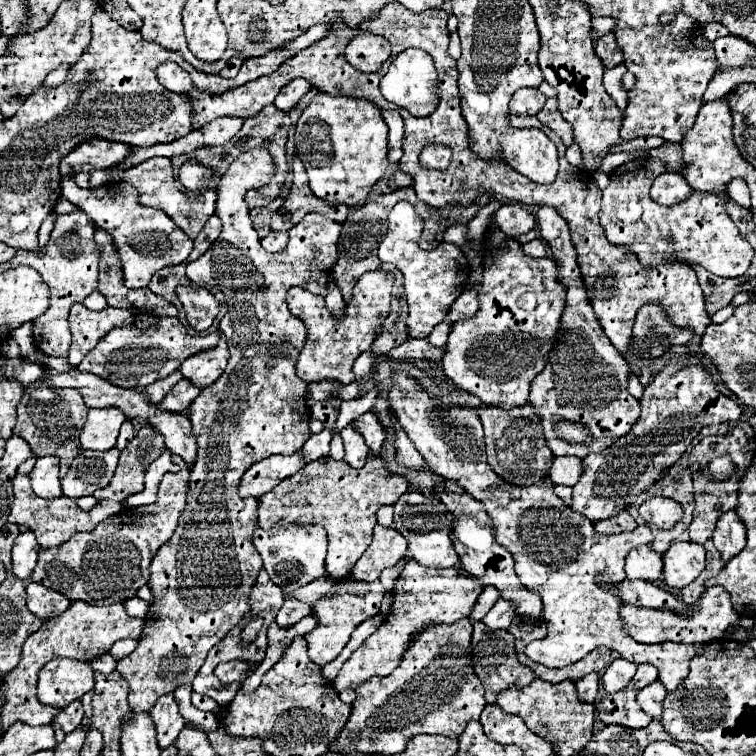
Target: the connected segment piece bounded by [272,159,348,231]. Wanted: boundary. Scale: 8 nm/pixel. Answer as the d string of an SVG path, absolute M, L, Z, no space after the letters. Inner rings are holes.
M300 159L294 161L294 183L290 197L284 201L284 207L272 217L272 229L274 231L290 231L294 225L302 221L308 213L320 213L330 217L336 223L342 223L348 215L348 207L342 203L328 203L318 197L308 187L306 169Z

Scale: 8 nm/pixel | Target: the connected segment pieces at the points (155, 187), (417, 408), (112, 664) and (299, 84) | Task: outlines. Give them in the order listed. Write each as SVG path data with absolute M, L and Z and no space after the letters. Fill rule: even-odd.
M152 157L152 159L146 159L144 163L140 163L132 169L122 171L120 181L130 183L138 191L140 205L162 209L190 239L198 237L198 233L202 231L202 227L206 225L210 215L216 211L216 189L208 187L206 193L200 193L200 195L188 195L188 193L176 189L174 187L172 163L166 157Z
M406 373L392 375L388 397L396 419L414 447L424 455L430 469L444 479L456 479L466 493L486 505L486 511L494 521L496 543L512 553L522 587L540 595L544 605L542 619L548 625L548 635L542 641L526 645L524 653L528 659L558 669L584 659L596 647L606 647L636 665L654 665L668 693L684 683L688 677L688 661L704 651L704 643L634 643L634 639L622 631L622 623L618 623L618 607L622 601L612 591L600 589L594 581L598 575L624 579L626 555L634 547L650 545L654 541L650 527L636 527L622 535L598 535L590 519L566 507L566 503L554 493L554 483L548 477L532 487L510 487L510 483L502 483L486 463L482 423L476 413L478 407L472 401L458 405L448 399L444 407L440 399L431 399L424 393L416 377ZM442 409L446 409L446 419Z
M108 653L108 655L98 657L98 659L96 659L96 661L92 661L90 665L92 665L92 669L94 669L94 671L100 671L100 673L110 673L112 669L116 669L116 659Z
M294 79L294 83L288 83L280 91L274 105L282 111L292 111L308 91L310 91L310 83L306 83L306 79Z

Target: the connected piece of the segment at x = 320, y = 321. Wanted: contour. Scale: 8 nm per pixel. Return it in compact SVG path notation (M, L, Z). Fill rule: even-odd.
M374 271L362 275L362 279L354 287L354 295L350 303L346 303L346 315L342 319L334 319L326 309L326 303L320 295L307 293L301 287L292 287L286 295L286 303L290 313L300 317L308 327L308 341L300 353L296 375L304 383L338 379L342 383L352 383L354 373L352 365L360 353L368 351L372 341L376 339L376 329L390 313L390 291L392 291L394 275L384 271Z

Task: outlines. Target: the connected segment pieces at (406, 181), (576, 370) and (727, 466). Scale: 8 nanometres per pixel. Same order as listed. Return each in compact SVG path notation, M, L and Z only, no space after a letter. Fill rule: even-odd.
M396 169L392 175L388 175L388 187L390 189L402 189L402 187L412 187L412 185L414 185L414 179L410 173Z
M540 207L536 219L540 237L546 241L552 259L558 265L558 283L566 287L566 309L558 327L558 343L550 351L546 367L530 383L530 403L542 419L546 443L552 453L556 457L572 455L582 459L588 453L604 451L618 437L626 435L640 415L640 401L626 391L630 373L628 361L614 351L614 345L602 331L594 309L590 307L566 221L558 215L558 211L554 211L554 207ZM558 419L572 419L574 423L586 425L590 429L592 443L568 443L558 439L554 435L554 425Z
M716 457L708 463L708 469L710 469L710 475L716 479L716 481L726 481L734 475L736 471L736 465L728 459L728 457Z

